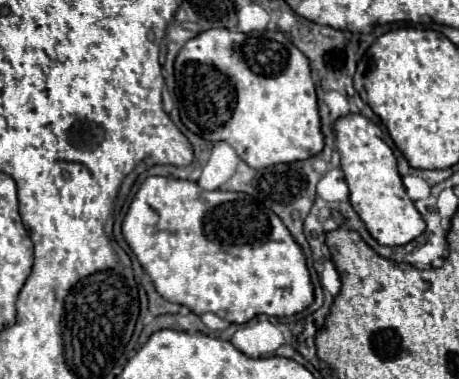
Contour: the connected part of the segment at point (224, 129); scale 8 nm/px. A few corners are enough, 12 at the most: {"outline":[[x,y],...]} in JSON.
{"outline":[[208,29],[174,61],[182,123],[252,169],[324,147],[308,59]]}

